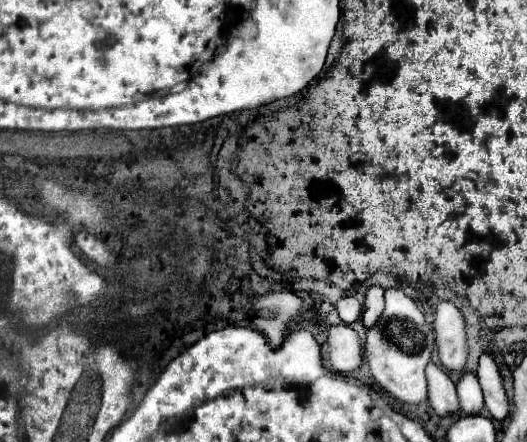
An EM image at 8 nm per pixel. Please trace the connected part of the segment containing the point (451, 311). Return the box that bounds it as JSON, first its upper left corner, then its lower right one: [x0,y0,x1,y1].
[433,302,467,372]

